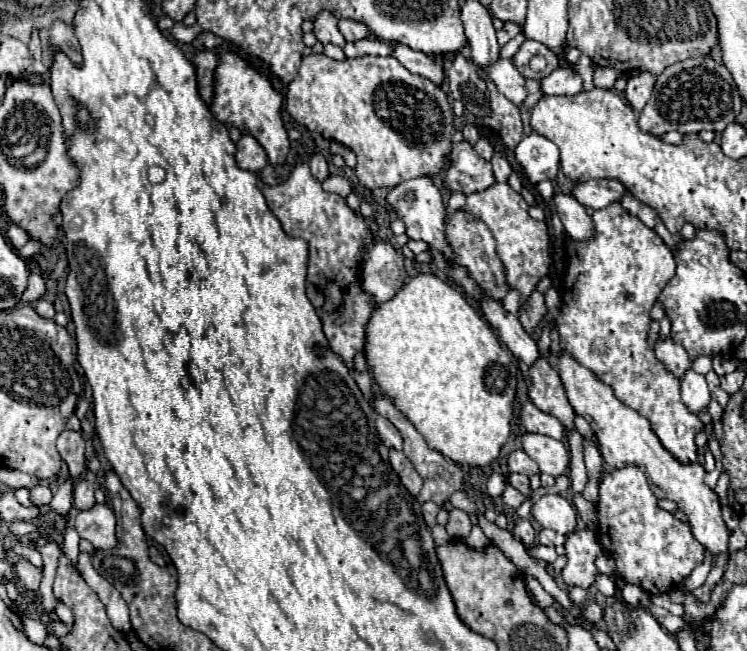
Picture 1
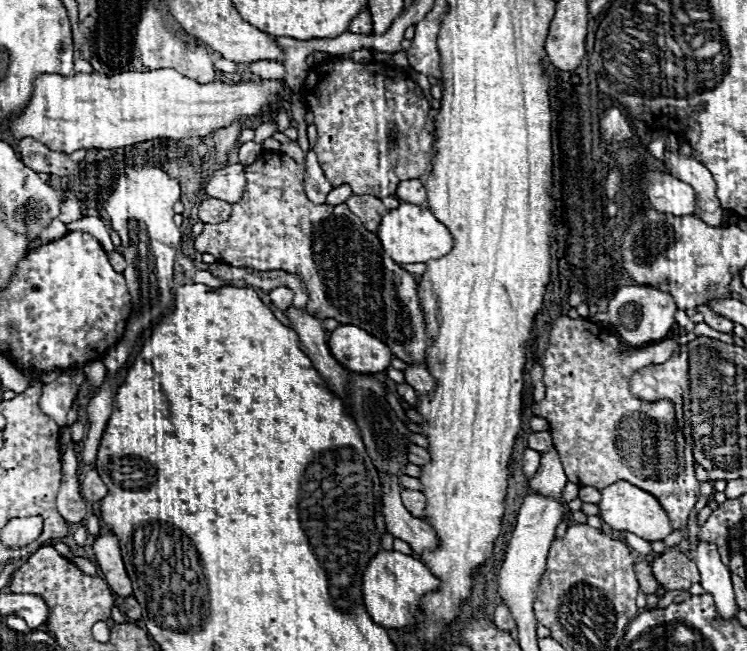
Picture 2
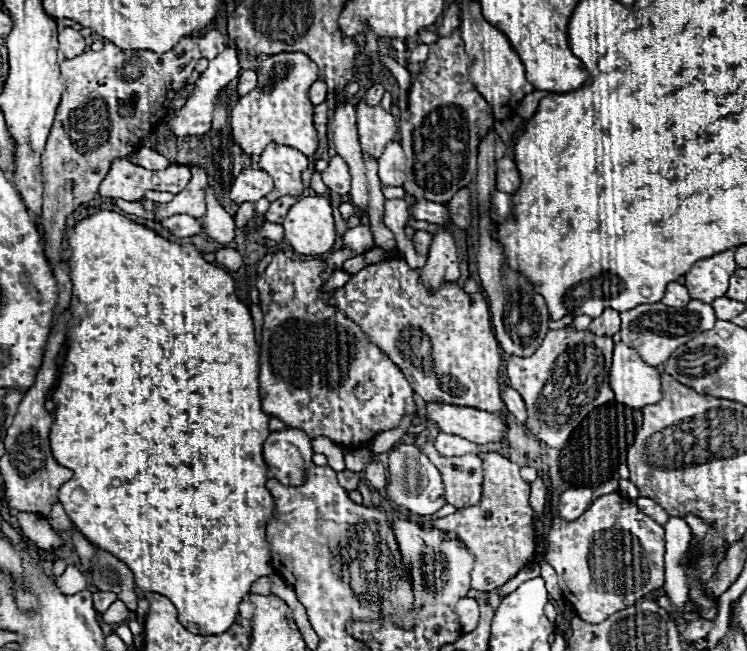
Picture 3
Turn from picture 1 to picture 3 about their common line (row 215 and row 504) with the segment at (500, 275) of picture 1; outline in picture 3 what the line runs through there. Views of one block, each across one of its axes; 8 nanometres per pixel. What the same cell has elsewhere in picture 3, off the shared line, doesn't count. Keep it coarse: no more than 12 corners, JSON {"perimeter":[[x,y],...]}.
{"perimeter":[[432,440],[422,452],[440,470],[448,504],[482,496],[482,460],[442,458]]}

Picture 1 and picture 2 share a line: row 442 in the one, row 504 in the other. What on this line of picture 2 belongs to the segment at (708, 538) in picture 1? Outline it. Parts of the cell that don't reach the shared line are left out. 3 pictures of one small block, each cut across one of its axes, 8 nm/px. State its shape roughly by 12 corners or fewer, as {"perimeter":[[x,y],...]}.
{"perimeter":[[618,480],[602,490],[612,530],[664,540],[670,518],[646,490]]}

